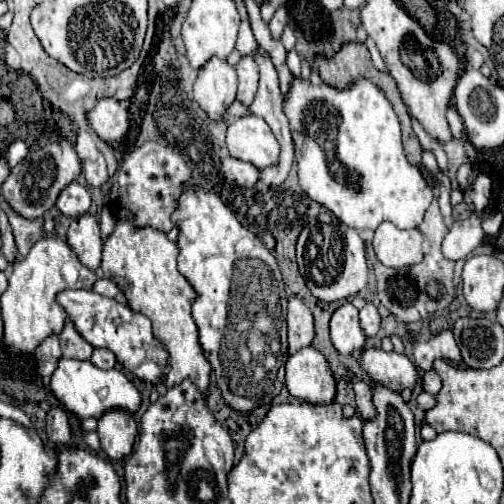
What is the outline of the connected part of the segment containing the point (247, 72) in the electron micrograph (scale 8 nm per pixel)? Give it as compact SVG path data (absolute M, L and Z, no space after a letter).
M242 57L240 63L236 65L236 73L238 73L236 101L240 101L242 105L250 105L256 95L256 89L258 89L258 67L256 67L254 59Z

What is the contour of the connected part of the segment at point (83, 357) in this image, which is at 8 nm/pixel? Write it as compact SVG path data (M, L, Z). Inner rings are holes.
M66 321L62 333L60 333L60 345L62 345L62 355L70 357L70 359L80 359L80 361L88 361L94 347L88 345L80 333L76 331L76 327L72 325L72 321Z

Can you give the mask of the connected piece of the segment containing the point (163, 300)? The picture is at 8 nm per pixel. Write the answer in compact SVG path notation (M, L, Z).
M118 219L114 231L104 241L102 273L106 279L120 285L130 309L146 315L152 321L154 335L164 343L170 355L172 369L168 371L164 385L172 387L184 379L190 379L202 393L206 393L210 379L210 363L202 355L198 343L198 329L190 315L190 307L196 299L196 293L176 269L178 253L178 245L170 241L166 233L148 227L140 229L138 225L132 225L132 221Z

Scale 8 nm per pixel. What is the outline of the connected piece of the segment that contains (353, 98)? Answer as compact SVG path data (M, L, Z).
M292 75L290 89L284 93L282 109L290 121L298 183L312 201L324 205L344 225L358 231L374 231L382 221L390 221L398 229L416 229L424 221L428 205L434 199L434 189L426 183L420 169L408 163L402 151L398 117L384 91L368 81L368 77L358 77L348 87L336 89L326 83L312 85L308 79Z

